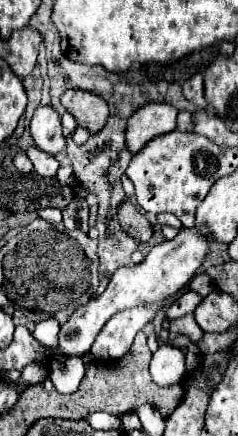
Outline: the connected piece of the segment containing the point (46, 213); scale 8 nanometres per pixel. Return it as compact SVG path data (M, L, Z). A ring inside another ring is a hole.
M39 208L37 210L37 216L51 222L51 224L57 224L61 222L61 210L59 208Z

